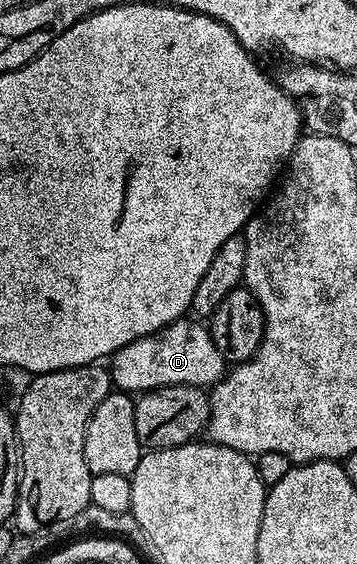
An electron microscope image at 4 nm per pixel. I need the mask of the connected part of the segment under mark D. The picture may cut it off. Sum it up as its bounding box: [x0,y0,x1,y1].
[107,317,227,393]

